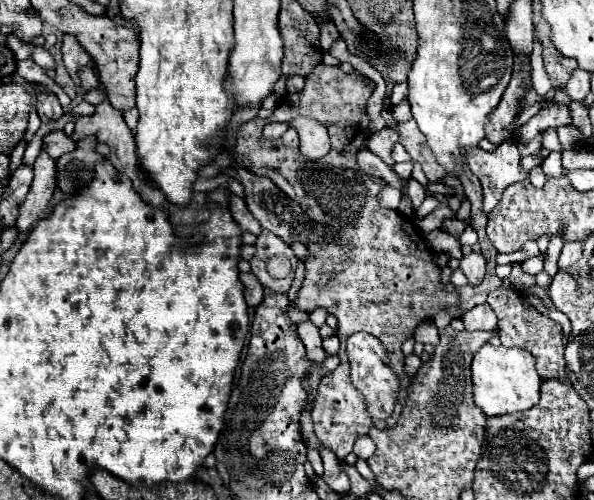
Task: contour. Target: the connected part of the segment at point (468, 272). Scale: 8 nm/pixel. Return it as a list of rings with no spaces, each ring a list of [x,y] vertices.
[[[472,252],[460,260],[460,270],[468,278],[470,286],[478,286],[484,278],[484,272],[486,272],[486,260],[482,254]]]

